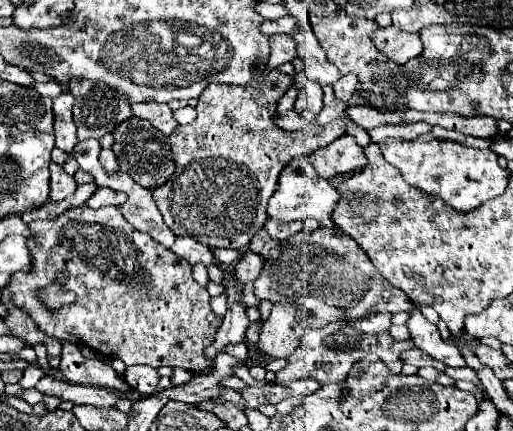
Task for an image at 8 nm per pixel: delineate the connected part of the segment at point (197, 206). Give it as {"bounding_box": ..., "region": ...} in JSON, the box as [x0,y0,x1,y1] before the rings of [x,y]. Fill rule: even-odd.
{"bounding_box":[151,69,341,249],"region":[[[261,69],[249,85],[209,85],[197,103],[197,119],[191,125],[177,127],[169,135],[171,153],[175,161],[173,177],[151,191],[167,227],[175,235],[189,235],[209,247],[241,249],[249,245],[251,237],[265,225],[269,197],[277,191],[277,177],[281,169],[299,155],[309,155],[333,143],[341,129],[339,119],[329,125],[309,125],[305,131],[283,131],[275,125],[275,103],[293,83],[291,75]]]}

